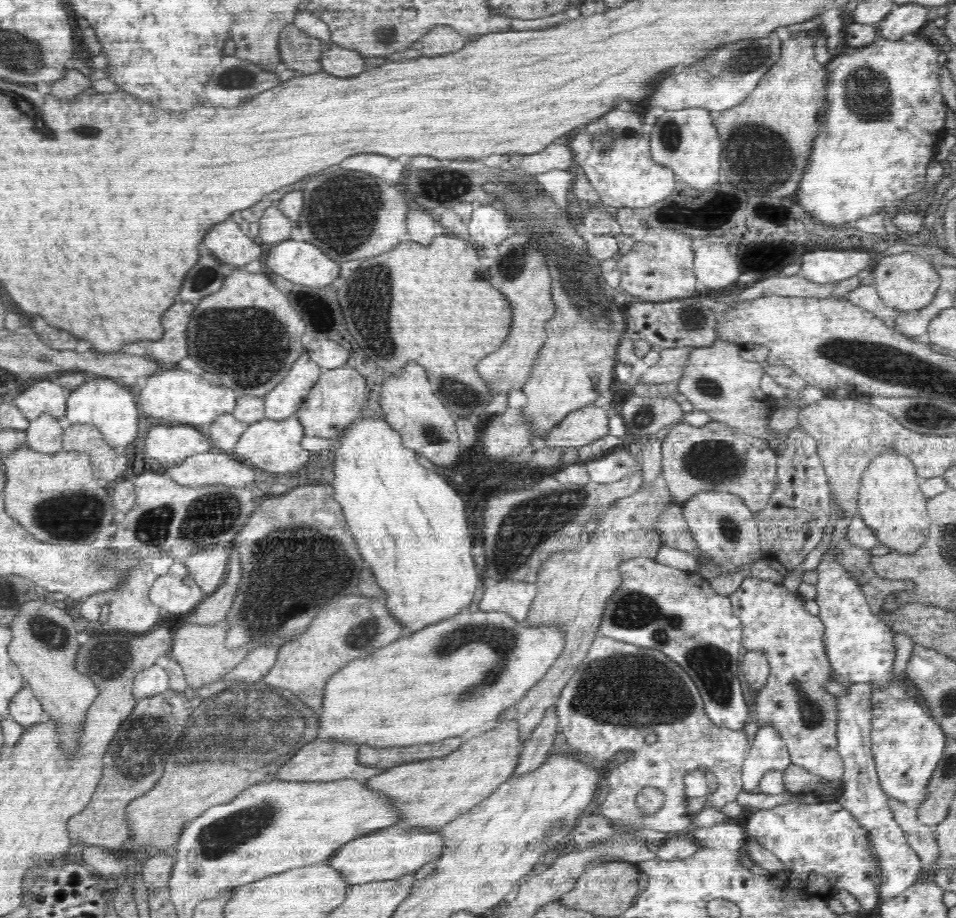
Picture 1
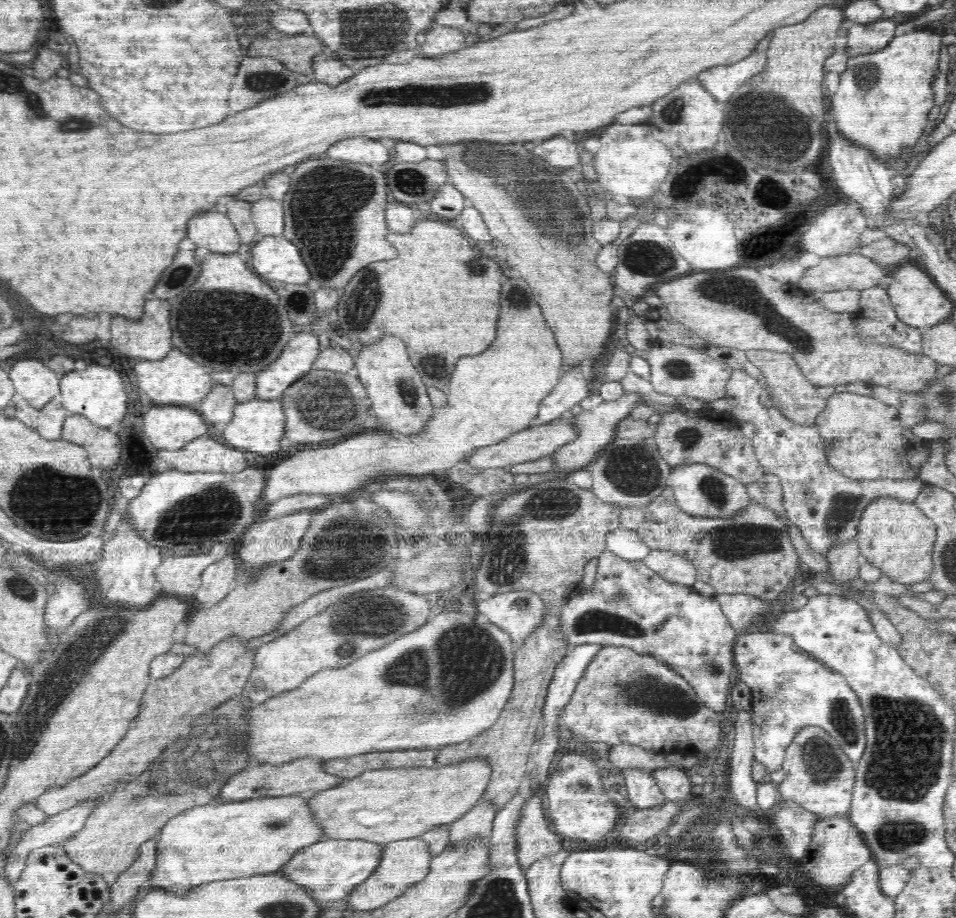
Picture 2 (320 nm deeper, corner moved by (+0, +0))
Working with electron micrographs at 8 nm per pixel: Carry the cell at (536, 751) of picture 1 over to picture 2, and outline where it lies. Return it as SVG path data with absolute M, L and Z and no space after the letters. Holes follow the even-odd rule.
M478 802L467 810L458 820L450 823L449 842L474 840L474 838L489 838L491 828L498 810L490 803Z

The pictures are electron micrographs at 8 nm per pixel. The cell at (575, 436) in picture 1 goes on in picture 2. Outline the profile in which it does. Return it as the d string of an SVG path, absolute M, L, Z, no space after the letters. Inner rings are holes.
M565 417L542 425L533 423L527 429L516 431L513 435L496 444L477 448L476 451L472 451L470 458L466 457L464 460L468 460L470 466L480 470L505 468L513 464L539 459L546 455L550 456L559 446L572 442L577 434L578 429Z

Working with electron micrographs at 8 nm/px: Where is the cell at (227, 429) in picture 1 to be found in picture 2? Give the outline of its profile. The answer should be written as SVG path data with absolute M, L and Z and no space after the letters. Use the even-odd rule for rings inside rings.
M215 384L192 408L202 415L206 424L226 426L228 421L233 419L236 403L231 385Z

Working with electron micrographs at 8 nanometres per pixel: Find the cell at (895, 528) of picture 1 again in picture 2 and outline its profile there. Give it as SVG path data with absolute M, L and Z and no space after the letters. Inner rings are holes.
M882 496L864 508L857 541L862 560L879 568L892 581L913 585L929 581L933 566L933 549L937 538L934 522L913 502L898 502Z

